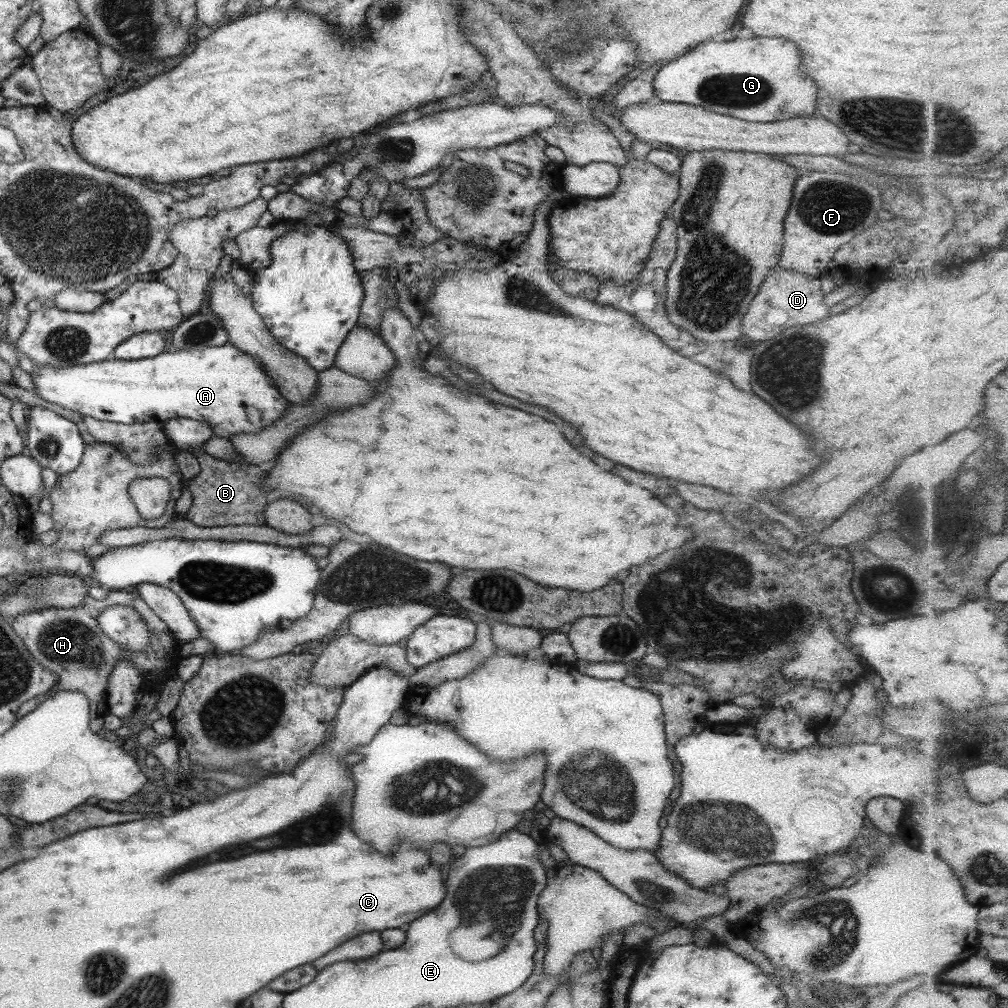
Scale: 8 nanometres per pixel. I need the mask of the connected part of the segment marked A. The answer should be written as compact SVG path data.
M229 343L201 349L161 352L153 358L141 360L114 359L63 368L37 367L33 370L32 378L33 392L37 397L45 402L63 406L67 410L73 410L80 416L117 424L162 424L173 417L189 418L207 422L215 437L226 439L239 432L255 434L257 430L273 424L290 404L279 395L272 379L267 377L267 373L259 367L258 362Z

